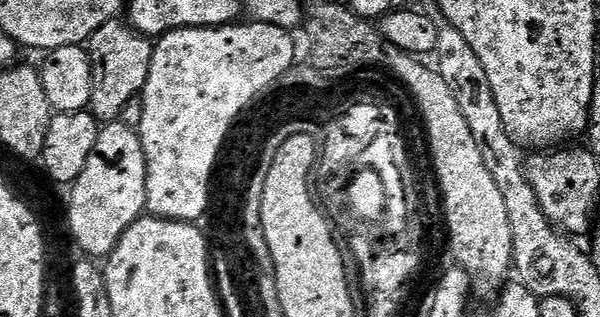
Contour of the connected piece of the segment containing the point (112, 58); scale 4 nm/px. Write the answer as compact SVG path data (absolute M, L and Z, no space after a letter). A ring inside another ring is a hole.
M116 18L105 22L89 41L91 58L91 102L89 111L100 122L115 122L131 99L138 97L149 78L149 66L155 53L152 41L130 23Z

